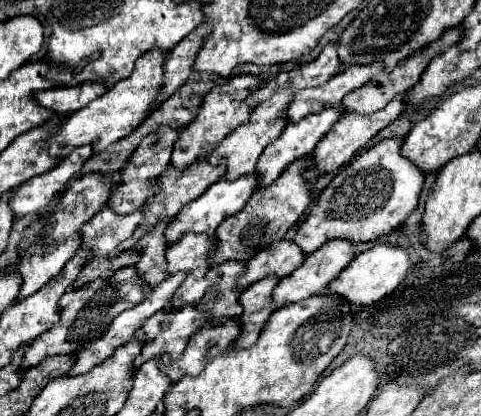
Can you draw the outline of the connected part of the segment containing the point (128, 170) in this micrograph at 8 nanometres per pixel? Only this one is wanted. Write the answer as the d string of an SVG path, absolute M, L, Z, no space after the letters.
M160 125L154 133L146 135L140 147L134 151L130 161L122 167L120 177L122 183L142 179L142 177L158 177L170 163L172 145L178 139L182 129Z

